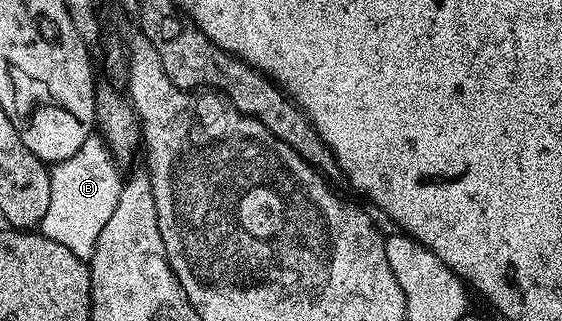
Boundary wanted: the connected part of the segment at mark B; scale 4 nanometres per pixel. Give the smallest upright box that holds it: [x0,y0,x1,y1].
[40,133,124,262]

